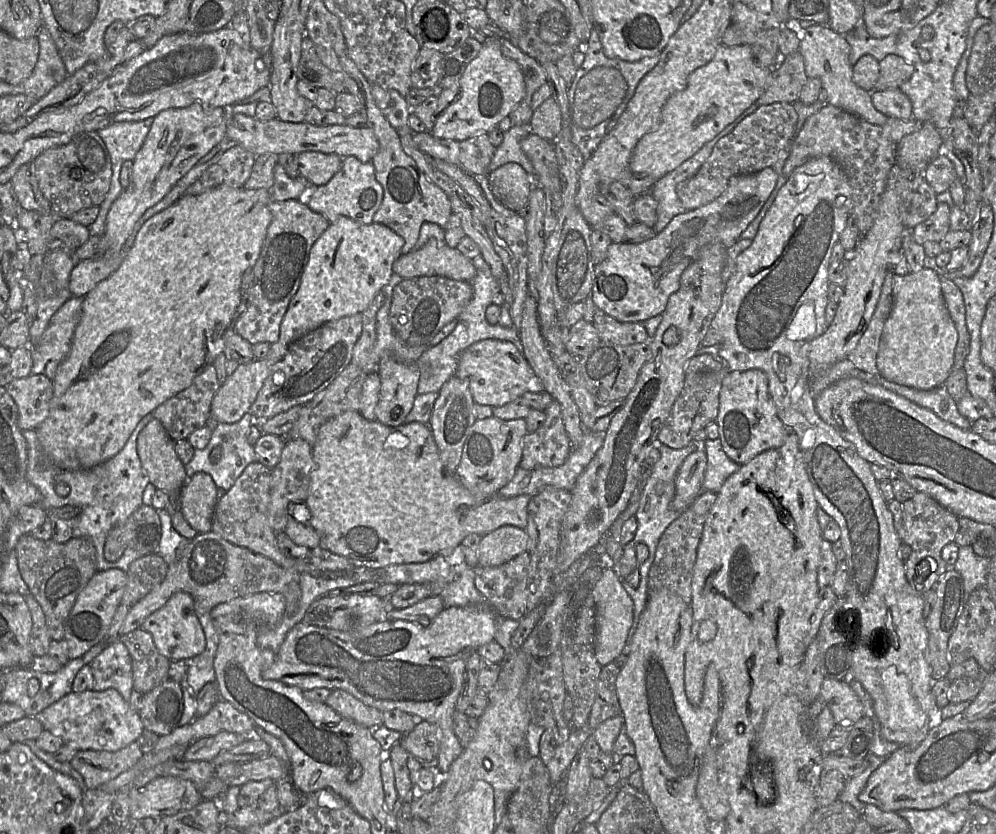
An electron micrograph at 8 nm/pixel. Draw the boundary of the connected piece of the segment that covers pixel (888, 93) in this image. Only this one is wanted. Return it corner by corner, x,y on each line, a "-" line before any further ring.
900,88
872,91
871,101
877,111
888,118
909,121
913,118
912,103

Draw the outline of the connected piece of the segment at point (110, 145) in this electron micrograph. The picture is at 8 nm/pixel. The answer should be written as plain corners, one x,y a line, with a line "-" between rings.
153,117
140,121
117,122
98,130
110,153
113,175
110,191
100,205
100,213
96,221
89,227
91,236
105,234
108,213
115,200
124,191
120,181
122,166
124,162
134,160
152,123

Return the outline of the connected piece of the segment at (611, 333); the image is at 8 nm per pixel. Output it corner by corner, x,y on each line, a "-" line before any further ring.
605,314
592,324
601,340
622,346
649,342
647,330
642,322
621,322

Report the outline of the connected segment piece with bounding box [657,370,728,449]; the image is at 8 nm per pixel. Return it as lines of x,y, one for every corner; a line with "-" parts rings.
728,370
696,372
685,375
683,388
676,398
671,414
659,431
657,439
664,445
680,449
691,443
696,432
714,422
719,412
719,394

